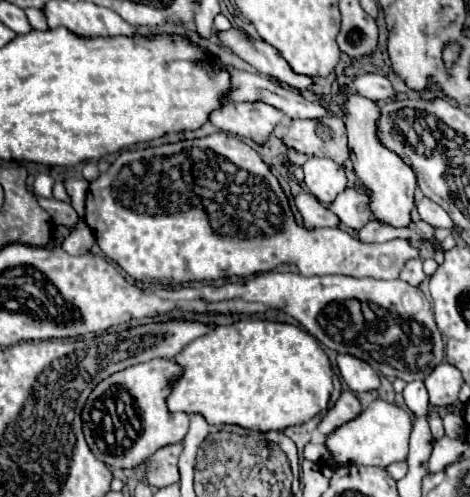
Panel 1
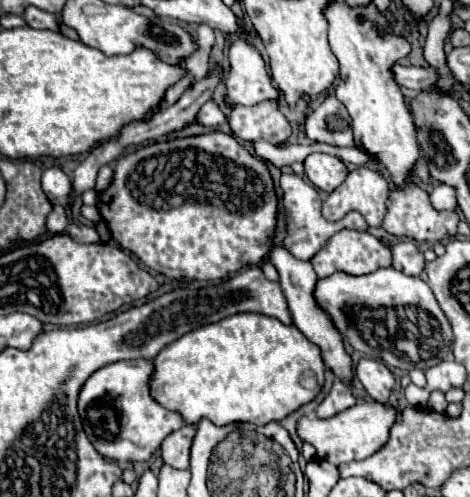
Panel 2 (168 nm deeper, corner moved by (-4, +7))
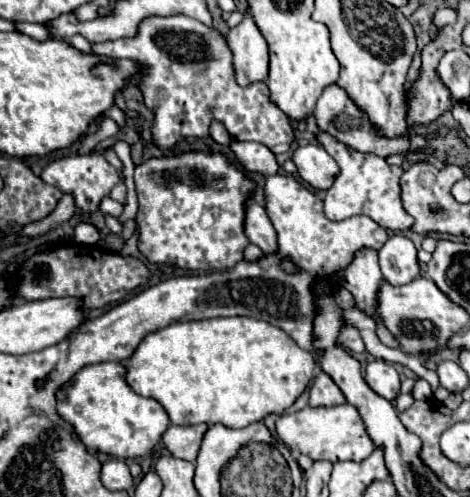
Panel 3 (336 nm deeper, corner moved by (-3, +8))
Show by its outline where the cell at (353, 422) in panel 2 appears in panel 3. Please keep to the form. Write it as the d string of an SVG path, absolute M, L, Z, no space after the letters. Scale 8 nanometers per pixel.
M341 404L333 408L305 406L299 412L283 414L277 420L277 436L289 448L307 454L311 460L327 460L333 464L341 460L361 462L375 450L375 444L367 436L367 428L363 424L363 418L359 416L359 410L351 404Z

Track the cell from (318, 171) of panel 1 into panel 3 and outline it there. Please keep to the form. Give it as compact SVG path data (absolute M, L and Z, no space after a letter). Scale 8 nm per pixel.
M307 144L299 146L293 154L293 162L297 166L299 176L311 184L313 188L327 190L335 182L339 174L337 162L319 146L319 144Z

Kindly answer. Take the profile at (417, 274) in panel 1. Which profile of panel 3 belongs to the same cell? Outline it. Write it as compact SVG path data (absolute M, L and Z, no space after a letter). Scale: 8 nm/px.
M391 236L379 250L379 266L383 278L395 286L407 284L419 276L417 248L407 236Z

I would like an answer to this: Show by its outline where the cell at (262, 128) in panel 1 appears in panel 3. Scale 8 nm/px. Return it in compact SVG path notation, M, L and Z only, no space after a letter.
M245 16L243 22L229 30L227 44L233 54L235 80L239 86L249 86L255 82L265 82L269 74L267 42L251 16Z

